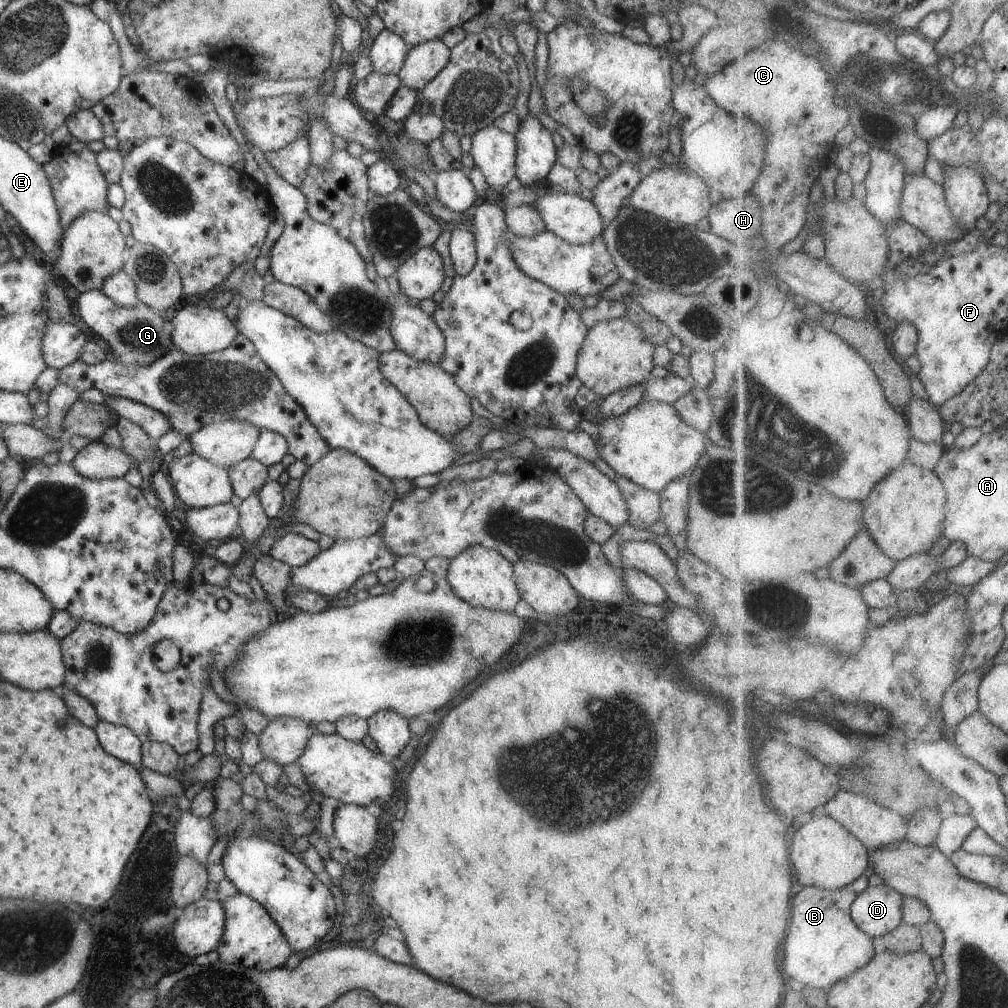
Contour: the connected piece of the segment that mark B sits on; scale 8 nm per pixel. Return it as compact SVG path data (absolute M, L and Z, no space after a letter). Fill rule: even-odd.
M854 885L840 889L805 887L794 903L792 930L786 944L786 974L806 986L829 992L844 978L850 978L876 958L874 937L862 930L853 917L853 905L859 894Z

